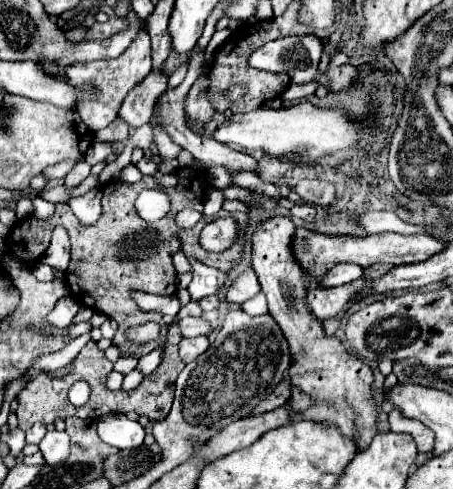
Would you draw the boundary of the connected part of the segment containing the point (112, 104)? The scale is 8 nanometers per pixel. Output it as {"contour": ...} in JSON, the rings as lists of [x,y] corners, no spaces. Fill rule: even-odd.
{"contour":[[[141,29],[137,39],[127,47],[127,51],[121,57],[117,57],[117,59],[101,59],[101,61],[79,61],[75,65],[69,65],[65,69],[65,73],[67,73],[69,83],[73,87],[83,89],[83,87],[91,85],[95,89],[93,97],[85,95],[77,103],[77,113],[81,115],[85,125],[89,125],[89,129],[103,129],[103,127],[107,127],[107,125],[111,125],[115,121],[117,109],[121,107],[127,93],[151,73],[149,35],[145,33],[145,29]]]}

